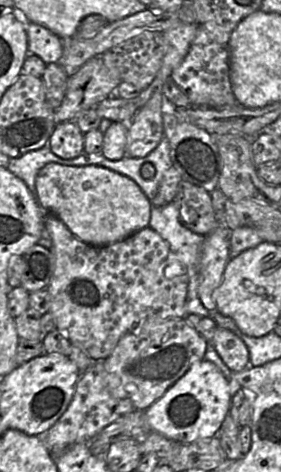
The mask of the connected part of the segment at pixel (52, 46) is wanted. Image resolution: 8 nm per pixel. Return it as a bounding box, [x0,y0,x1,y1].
[25,21,63,64]

